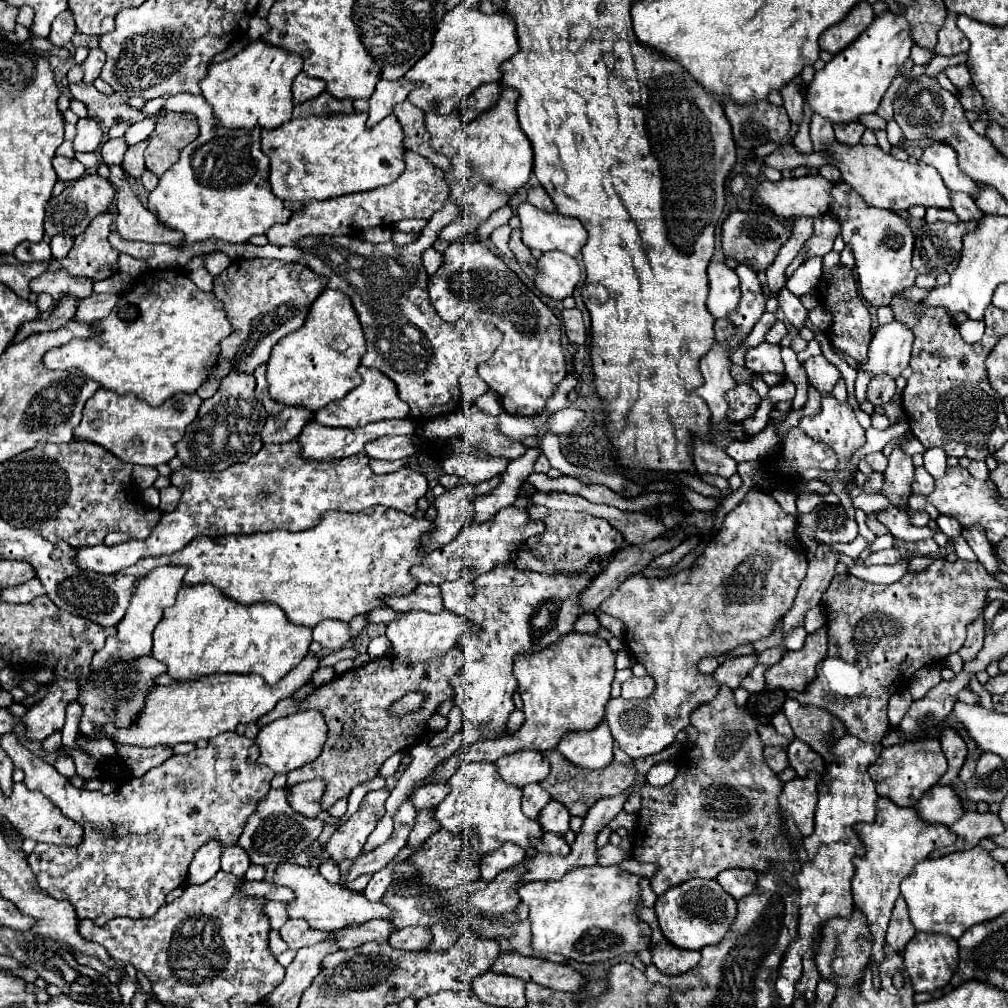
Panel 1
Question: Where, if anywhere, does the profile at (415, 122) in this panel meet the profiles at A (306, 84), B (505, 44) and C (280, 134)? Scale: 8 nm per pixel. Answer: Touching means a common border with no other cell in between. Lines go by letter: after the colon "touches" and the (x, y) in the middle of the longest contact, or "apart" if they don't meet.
A: apart
B: touches (416, 106)
C: touches (401, 129)

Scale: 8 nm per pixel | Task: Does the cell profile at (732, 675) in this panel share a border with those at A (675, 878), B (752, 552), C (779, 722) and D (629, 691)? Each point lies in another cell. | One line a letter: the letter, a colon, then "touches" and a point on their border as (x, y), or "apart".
A: touches (727, 686)
B: touches (715, 682)
C: apart
D: apart

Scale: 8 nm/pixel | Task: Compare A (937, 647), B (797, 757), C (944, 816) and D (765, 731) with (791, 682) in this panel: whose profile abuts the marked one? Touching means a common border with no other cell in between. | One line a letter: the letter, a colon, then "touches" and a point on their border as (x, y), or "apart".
A: touches (815, 666)
B: apart
C: apart
D: apart

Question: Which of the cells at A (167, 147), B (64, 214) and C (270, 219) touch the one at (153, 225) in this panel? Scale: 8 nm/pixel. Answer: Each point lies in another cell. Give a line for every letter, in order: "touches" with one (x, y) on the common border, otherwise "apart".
A: apart
B: touches (115, 198)
C: touches (165, 225)

